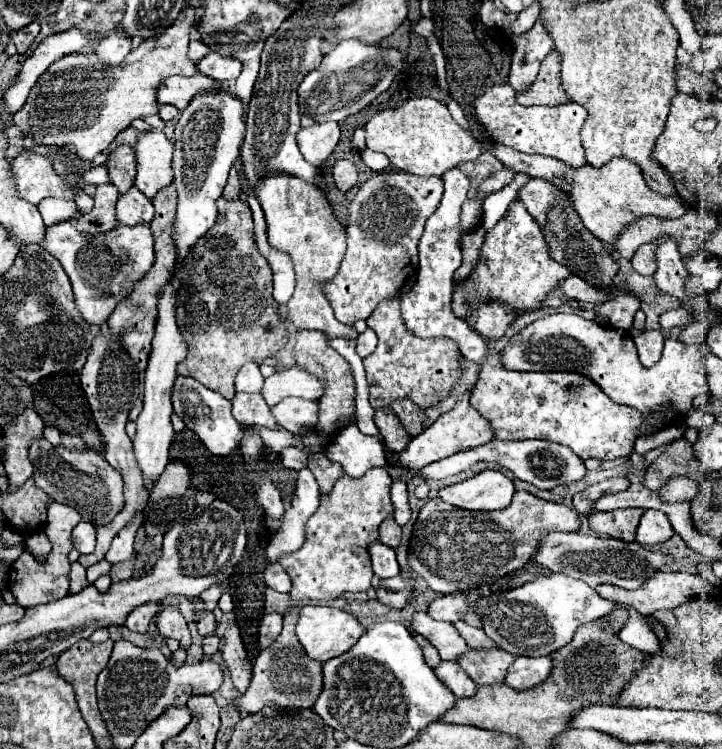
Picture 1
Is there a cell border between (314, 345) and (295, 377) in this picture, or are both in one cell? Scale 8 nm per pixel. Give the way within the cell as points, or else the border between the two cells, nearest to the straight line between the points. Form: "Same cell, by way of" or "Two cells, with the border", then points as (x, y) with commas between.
Two cells, with the border (295, 365), (323, 380), (325, 392), (318, 401)

